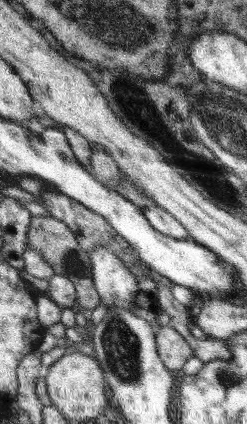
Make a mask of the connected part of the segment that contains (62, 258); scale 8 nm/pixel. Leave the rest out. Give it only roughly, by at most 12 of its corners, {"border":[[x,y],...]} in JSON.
{"border":[[32,216],[28,245],[54,274],[68,278],[77,302],[100,304],[90,254],[57,217]]}

